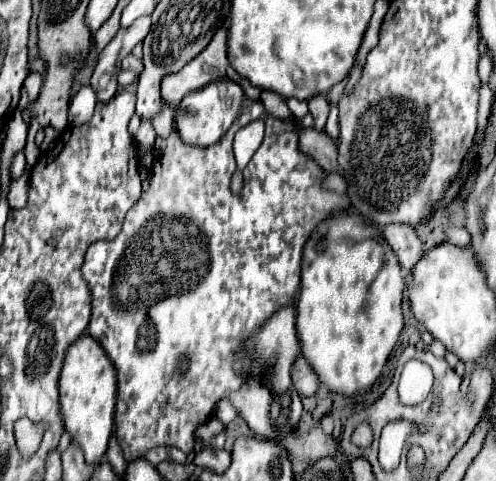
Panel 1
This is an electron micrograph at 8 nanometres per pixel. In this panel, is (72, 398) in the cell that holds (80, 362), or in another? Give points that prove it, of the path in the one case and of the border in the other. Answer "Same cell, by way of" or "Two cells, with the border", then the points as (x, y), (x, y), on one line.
Same cell, by way of (70, 380)

